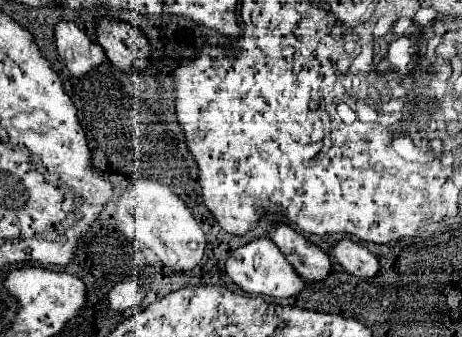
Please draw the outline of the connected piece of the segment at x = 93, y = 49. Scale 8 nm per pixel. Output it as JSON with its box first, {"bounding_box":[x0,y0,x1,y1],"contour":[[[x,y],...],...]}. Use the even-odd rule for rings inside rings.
{"bounding_box":[54,21,106,77],"contour":[[[60,21],[54,29],[58,55],[74,77],[82,77],[98,67],[106,55],[98,43],[92,43],[72,21]]]}

